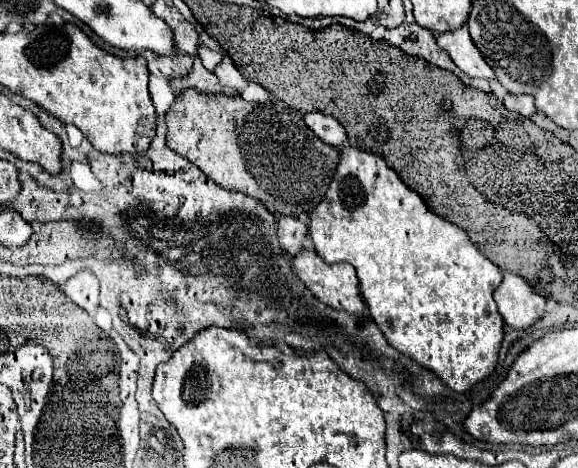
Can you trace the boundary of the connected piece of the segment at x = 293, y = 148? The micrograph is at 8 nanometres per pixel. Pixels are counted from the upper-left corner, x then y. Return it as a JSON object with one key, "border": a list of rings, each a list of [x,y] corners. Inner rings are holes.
{"border":[[[186,89],[176,97],[176,105],[168,109],[166,127],[166,145],[172,151],[180,153],[190,163],[196,163],[218,185],[252,195],[260,199],[272,213],[280,215],[308,213],[308,209],[316,207],[324,199],[340,155],[338,149],[318,141],[318,137],[304,125],[302,115],[282,101],[248,103],[242,97],[208,95],[198,93],[196,89]]]}

